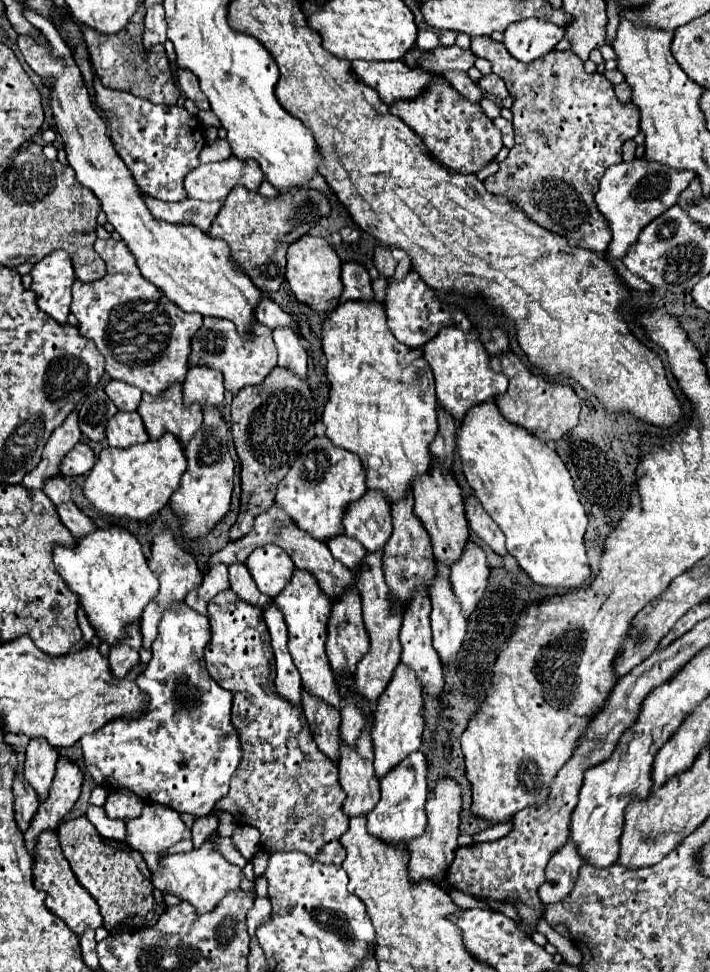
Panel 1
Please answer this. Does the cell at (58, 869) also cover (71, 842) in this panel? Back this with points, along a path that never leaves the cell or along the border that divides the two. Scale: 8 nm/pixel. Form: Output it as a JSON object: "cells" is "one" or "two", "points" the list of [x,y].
{"cells":"two","points":[[56,830],[64,856],[68,859],[74,876],[98,903],[103,916],[102,926]]}

